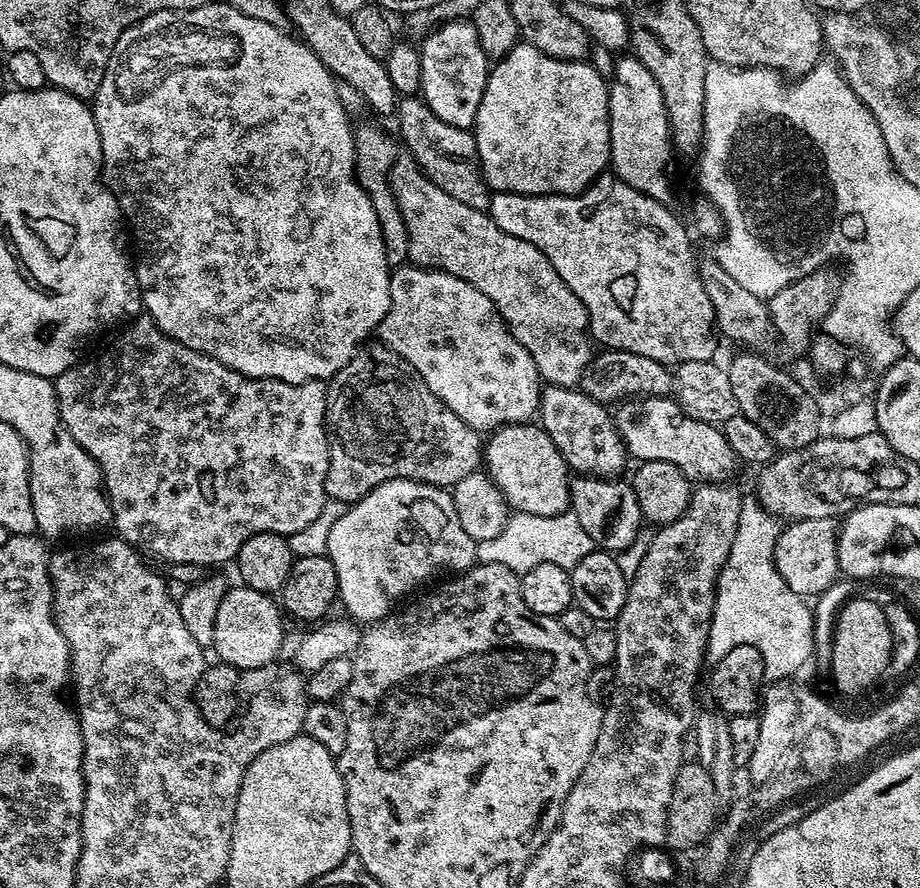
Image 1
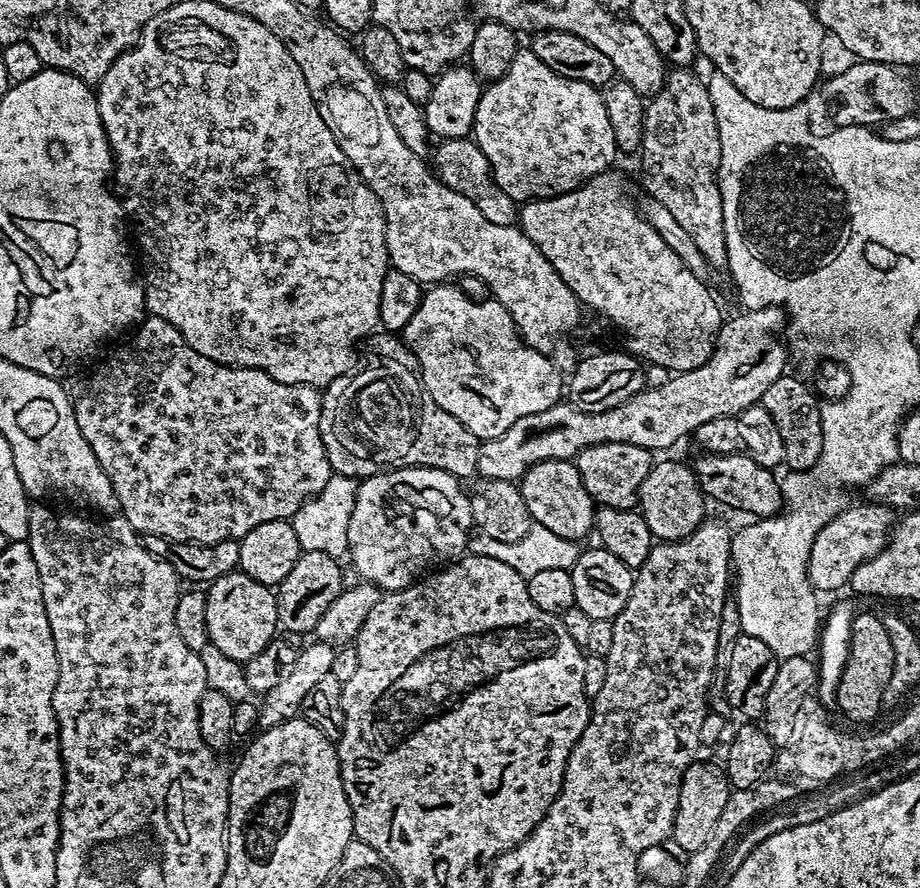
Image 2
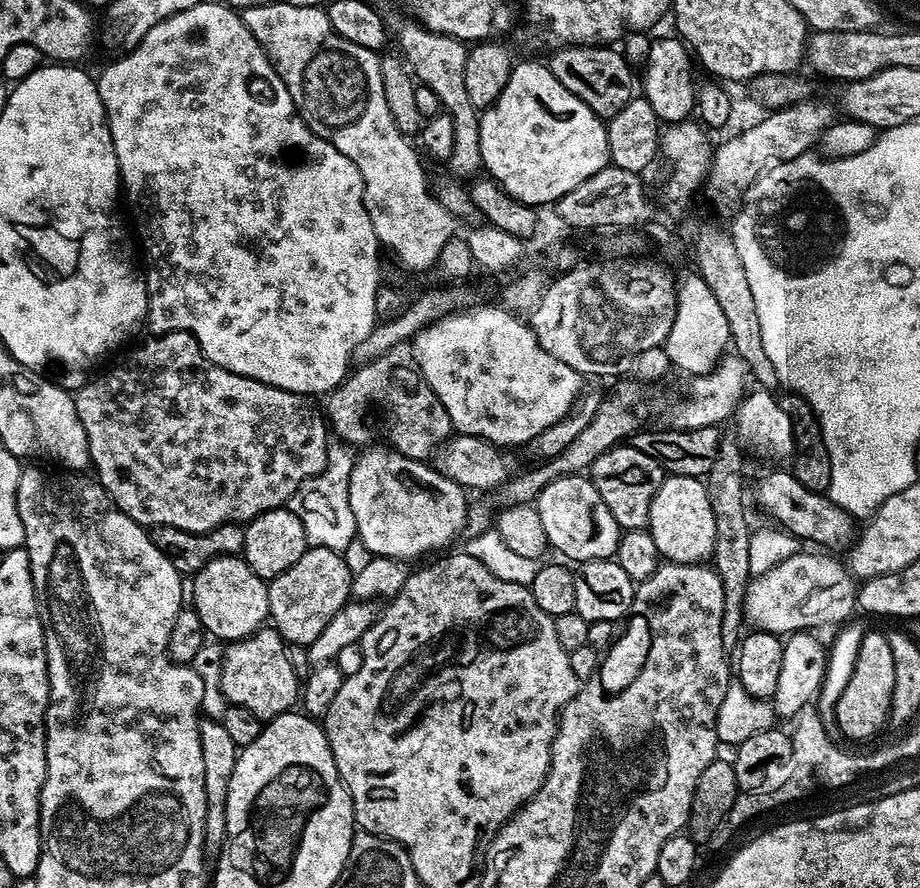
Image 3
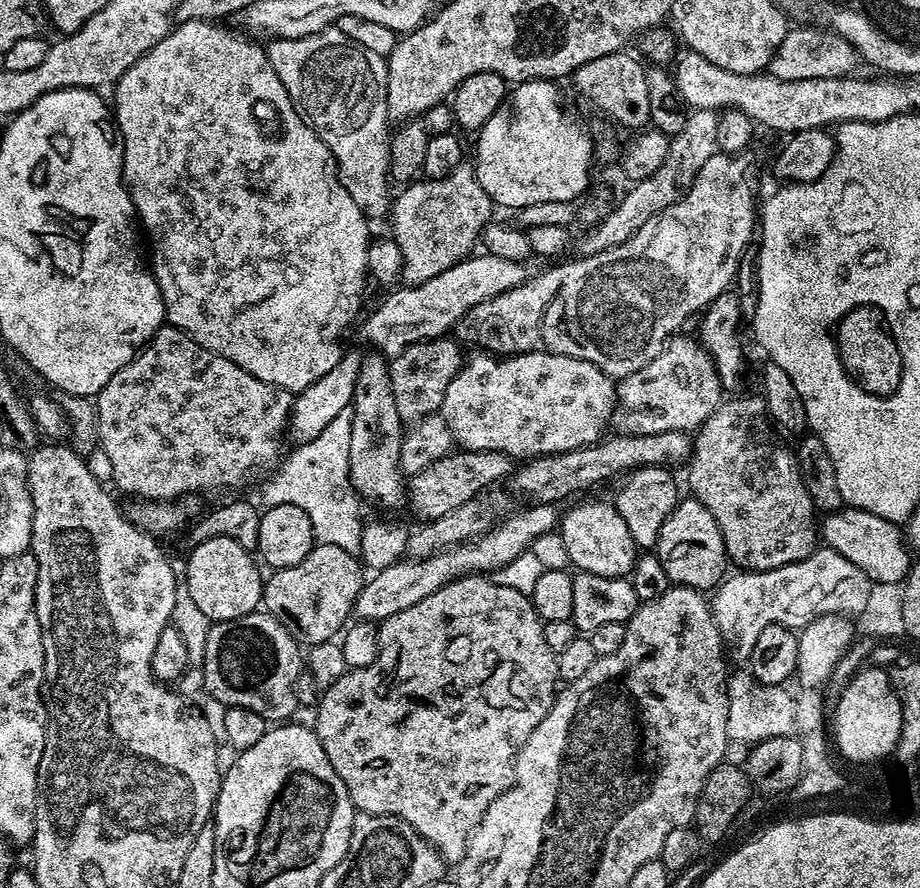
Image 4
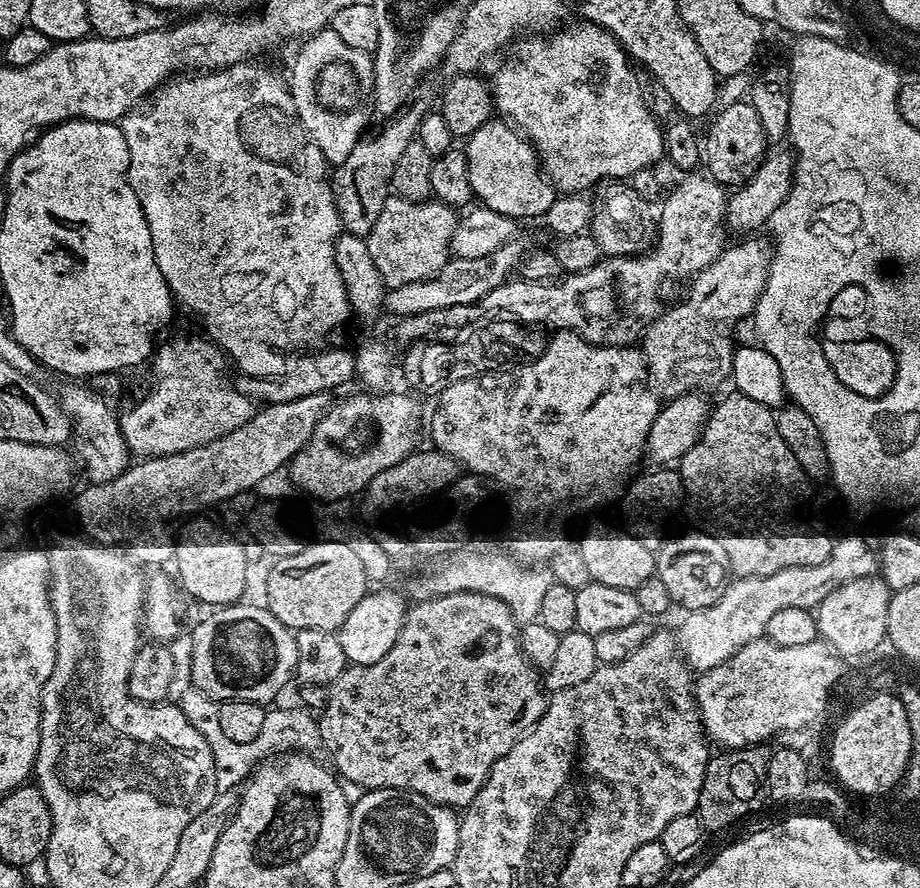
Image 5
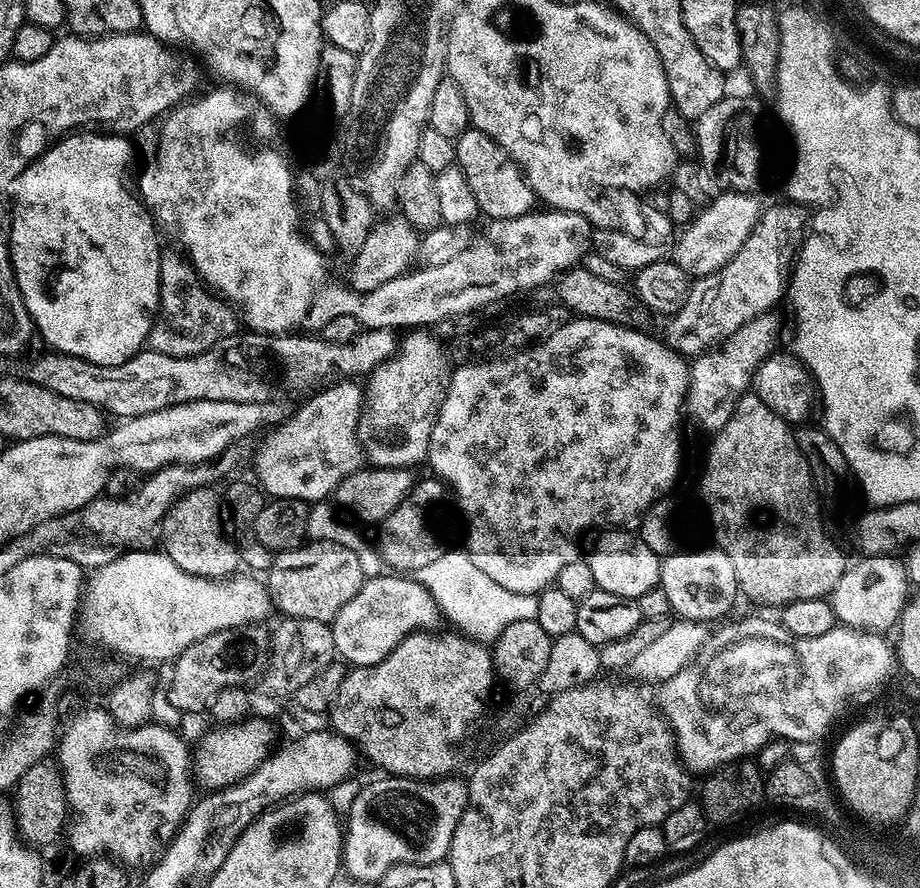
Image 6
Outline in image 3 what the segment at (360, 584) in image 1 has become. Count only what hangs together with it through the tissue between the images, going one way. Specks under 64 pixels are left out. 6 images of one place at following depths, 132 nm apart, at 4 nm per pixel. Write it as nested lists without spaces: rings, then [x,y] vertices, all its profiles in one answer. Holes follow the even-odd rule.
[[[368,446],[361,452],[364,453],[356,456],[350,470],[350,510],[356,523],[356,536],[368,554],[412,562],[423,552],[446,547],[459,532],[465,531],[470,500],[464,497],[467,495],[460,485],[436,471],[431,463],[411,460],[387,446]]]

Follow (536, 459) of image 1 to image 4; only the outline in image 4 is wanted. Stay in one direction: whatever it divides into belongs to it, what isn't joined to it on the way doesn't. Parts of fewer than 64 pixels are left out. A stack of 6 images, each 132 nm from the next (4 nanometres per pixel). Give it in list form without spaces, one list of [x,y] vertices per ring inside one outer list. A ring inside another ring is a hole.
[[[596,500],[593,504],[576,504],[573,503],[568,513],[561,515],[558,520],[558,531],[560,533],[560,537],[562,538],[562,542],[566,542],[566,554],[568,555],[571,567],[573,569],[589,572],[590,574],[598,574],[599,576],[623,576],[627,577],[629,573],[631,573],[632,567],[636,564],[636,557],[638,555],[638,549],[636,543],[634,542],[634,538],[630,538],[630,530],[626,530],[626,522],[622,522],[622,514],[618,514],[618,510],[616,509],[615,503],[608,502],[608,504],[603,504],[602,501]]]

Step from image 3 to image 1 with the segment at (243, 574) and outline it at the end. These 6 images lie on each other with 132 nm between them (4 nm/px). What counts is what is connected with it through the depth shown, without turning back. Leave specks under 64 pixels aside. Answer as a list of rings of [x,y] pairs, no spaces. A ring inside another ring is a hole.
[[[243,586],[229,587],[222,606],[218,606],[218,622],[214,622],[214,642],[223,663],[241,670],[264,668],[280,655],[280,643],[286,631],[282,608],[271,595]]]

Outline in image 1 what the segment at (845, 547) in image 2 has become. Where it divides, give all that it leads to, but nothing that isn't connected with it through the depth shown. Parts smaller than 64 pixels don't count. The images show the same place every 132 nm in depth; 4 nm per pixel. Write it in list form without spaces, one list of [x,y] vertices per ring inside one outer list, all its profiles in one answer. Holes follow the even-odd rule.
[[[830,516],[794,520],[781,531],[774,546],[774,562],[778,574],[782,574],[786,586],[790,586],[794,594],[816,598],[837,581],[840,572],[836,549],[837,535],[837,521]]]

